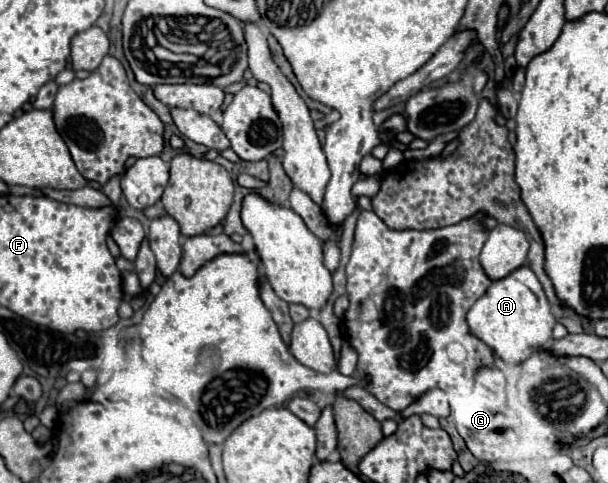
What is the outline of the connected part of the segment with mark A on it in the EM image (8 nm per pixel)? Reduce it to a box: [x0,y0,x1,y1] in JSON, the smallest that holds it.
[467,265,557,363]

